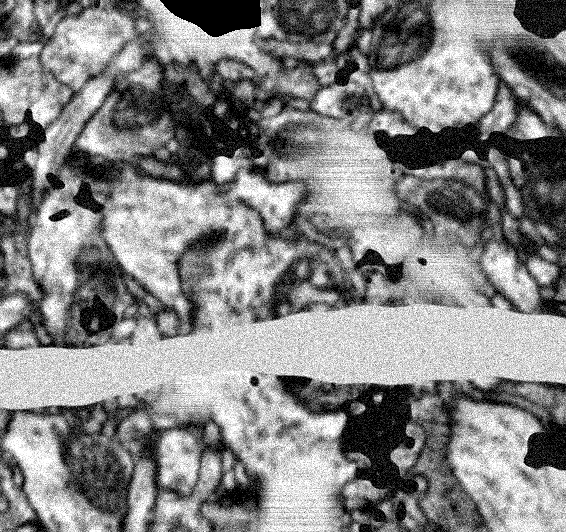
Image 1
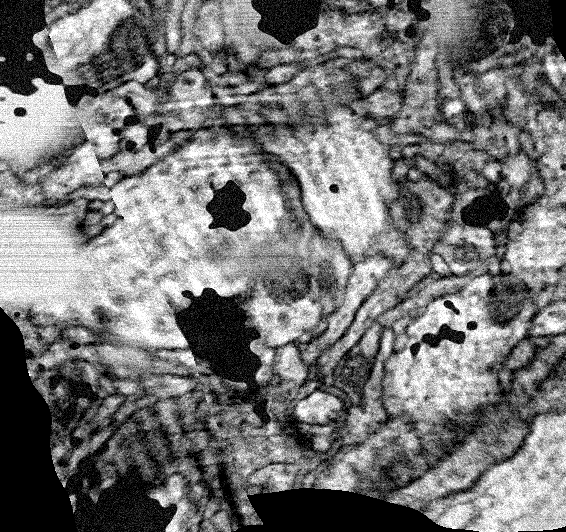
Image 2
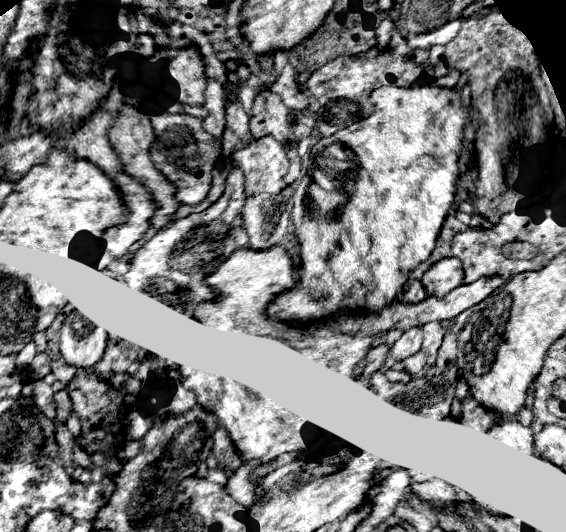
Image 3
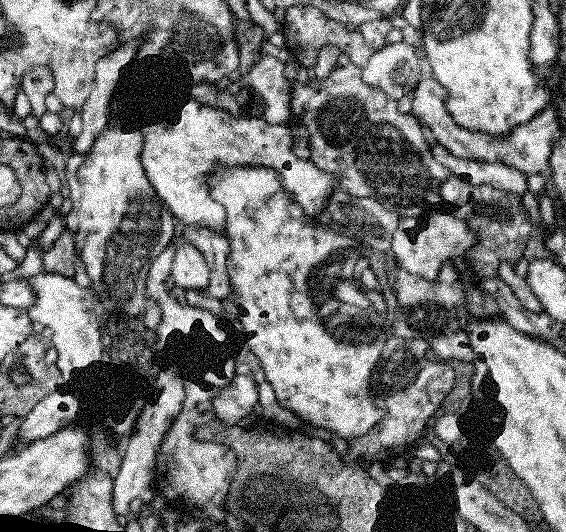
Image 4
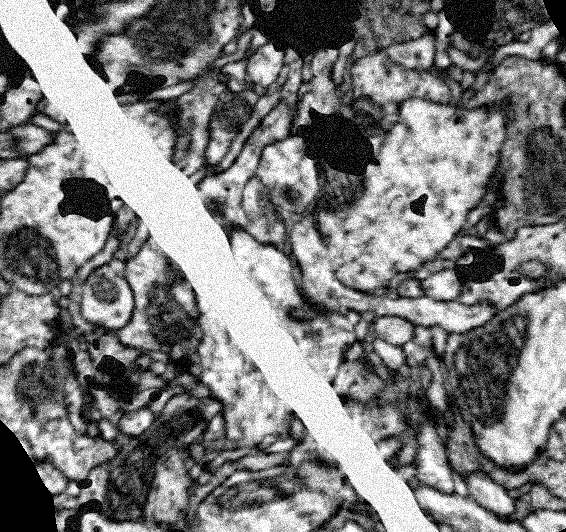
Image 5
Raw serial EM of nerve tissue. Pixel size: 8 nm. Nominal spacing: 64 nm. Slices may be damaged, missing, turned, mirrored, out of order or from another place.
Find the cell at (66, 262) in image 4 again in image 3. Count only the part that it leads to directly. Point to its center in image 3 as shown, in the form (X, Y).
(476, 419)

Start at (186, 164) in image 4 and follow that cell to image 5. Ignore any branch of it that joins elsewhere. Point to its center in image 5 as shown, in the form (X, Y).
(262, 392)

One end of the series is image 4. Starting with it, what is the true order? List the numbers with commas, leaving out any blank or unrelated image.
4, 1, 3, 5, 2

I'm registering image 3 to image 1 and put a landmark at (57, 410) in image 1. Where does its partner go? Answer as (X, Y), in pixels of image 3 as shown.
(463, 398)

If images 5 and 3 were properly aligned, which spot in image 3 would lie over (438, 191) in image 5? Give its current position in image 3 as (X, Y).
(422, 164)

